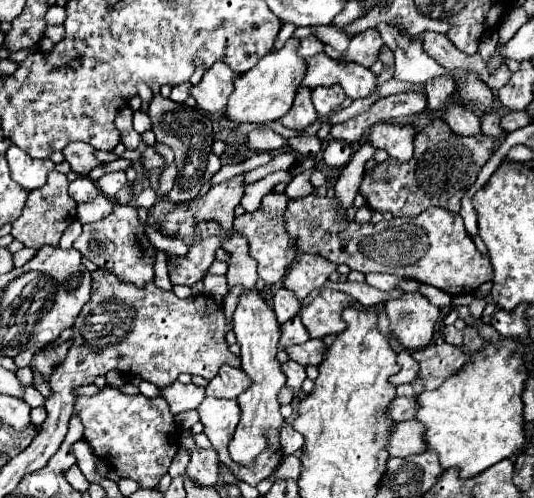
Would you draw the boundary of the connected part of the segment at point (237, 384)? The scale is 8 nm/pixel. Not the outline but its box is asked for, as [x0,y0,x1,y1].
[205,365,251,399]

